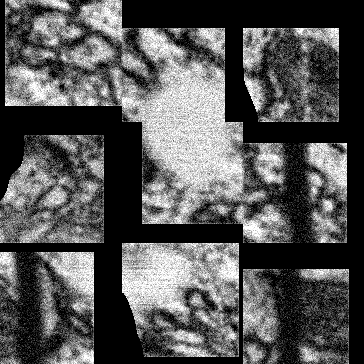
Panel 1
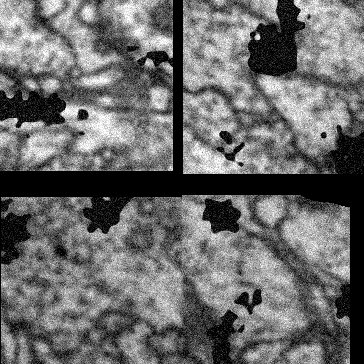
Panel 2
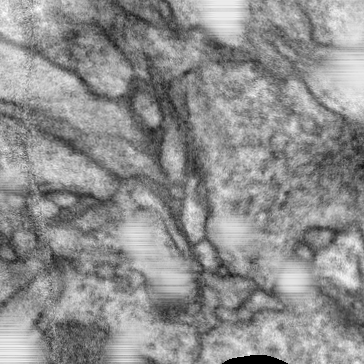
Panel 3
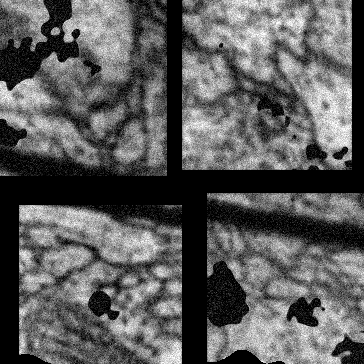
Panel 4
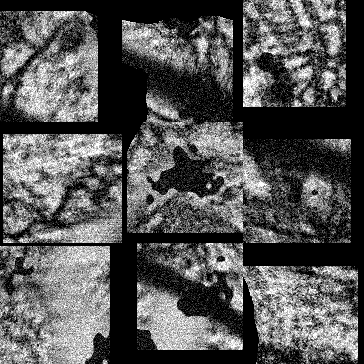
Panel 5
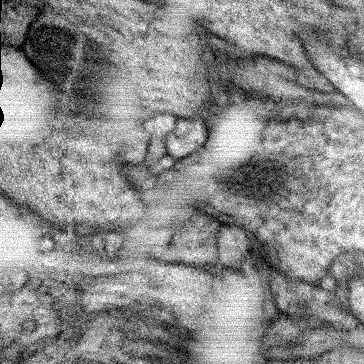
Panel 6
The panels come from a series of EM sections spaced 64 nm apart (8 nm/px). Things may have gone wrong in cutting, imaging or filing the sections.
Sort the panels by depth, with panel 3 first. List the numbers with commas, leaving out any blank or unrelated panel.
3, 5, 4, 2, 6, 1

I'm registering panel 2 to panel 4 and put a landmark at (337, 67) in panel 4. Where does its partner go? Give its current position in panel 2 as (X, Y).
(322, 84)

